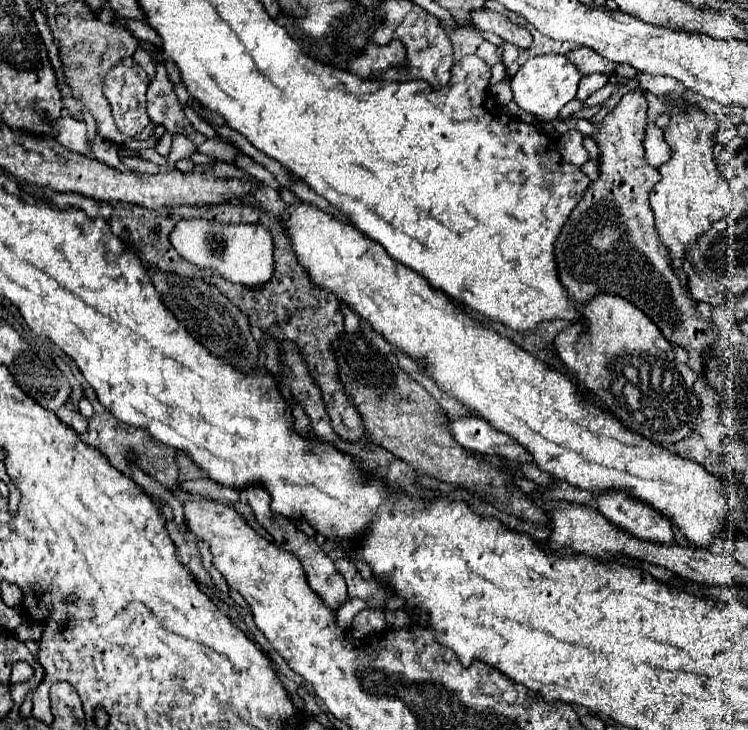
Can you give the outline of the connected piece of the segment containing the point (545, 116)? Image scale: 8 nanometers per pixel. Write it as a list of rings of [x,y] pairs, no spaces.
[[[546,54],[546,56],[536,56],[530,58],[526,64],[520,66],[516,76],[510,80],[512,92],[514,92],[514,102],[524,110],[534,116],[538,116],[544,122],[554,124],[560,120],[558,112],[576,96],[576,86],[580,80],[580,72],[576,66],[560,54]]]

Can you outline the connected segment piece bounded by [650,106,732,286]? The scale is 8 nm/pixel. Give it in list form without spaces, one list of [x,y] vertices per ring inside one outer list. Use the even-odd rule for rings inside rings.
[[[684,106],[682,114],[674,114],[672,122],[664,128],[664,138],[666,138],[666,142],[672,148],[672,158],[670,158],[670,162],[666,162],[666,164],[662,164],[658,168],[662,178],[660,178],[660,182],[650,192],[650,206],[652,206],[654,214],[656,214],[658,238],[668,248],[668,256],[672,260],[672,270],[684,282],[684,286],[688,282],[688,276],[684,274],[682,264],[686,260],[686,252],[690,250],[690,244],[698,242],[698,238],[702,234],[706,234],[712,228],[712,224],[716,220],[720,220],[730,210],[730,204],[732,204],[730,186],[722,178],[722,174],[718,172],[718,168],[714,164],[714,158],[712,158],[712,140],[710,138],[712,138],[714,132],[716,132],[716,120],[710,114],[706,114],[706,112],[698,110],[698,108]]]

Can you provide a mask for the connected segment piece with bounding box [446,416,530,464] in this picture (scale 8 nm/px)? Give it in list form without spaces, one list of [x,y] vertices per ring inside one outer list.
[[[446,416],[446,430],[454,436],[454,440],[474,452],[480,454],[498,454],[516,462],[530,462],[530,454],[518,446],[512,438],[496,432],[478,416]]]

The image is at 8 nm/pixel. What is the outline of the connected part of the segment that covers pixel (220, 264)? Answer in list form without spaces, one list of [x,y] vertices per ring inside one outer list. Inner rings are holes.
[[[182,220],[170,234],[170,242],[176,252],[202,268],[218,270],[226,280],[244,284],[244,286],[262,286],[270,280],[272,274],[272,238],[264,226],[258,224],[220,224],[210,220]]]

